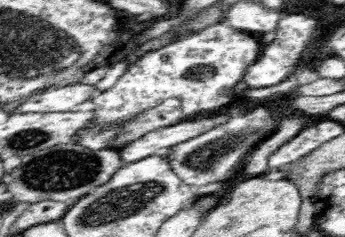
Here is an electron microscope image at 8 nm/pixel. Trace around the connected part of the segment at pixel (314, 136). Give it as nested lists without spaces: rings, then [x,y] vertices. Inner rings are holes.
[[[322,123],[308,126],[294,140],[288,141],[268,157],[270,170],[280,169],[286,163],[299,160],[322,145]]]

